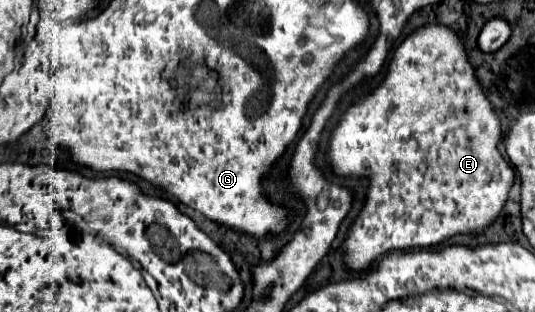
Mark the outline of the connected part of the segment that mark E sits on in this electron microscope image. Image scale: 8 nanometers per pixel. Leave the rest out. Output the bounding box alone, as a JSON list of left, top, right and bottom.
[327,25,515,269]

